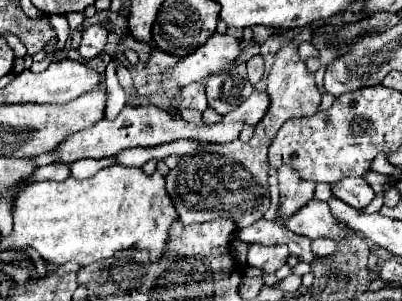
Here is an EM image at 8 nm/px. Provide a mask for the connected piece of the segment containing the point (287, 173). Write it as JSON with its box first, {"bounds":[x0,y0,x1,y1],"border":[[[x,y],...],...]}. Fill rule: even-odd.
{"bounds":[278,165,314,219],"border":[[[290,165],[278,169],[278,185],[280,185],[280,207],[278,217],[288,219],[298,209],[302,209],[314,197],[314,181],[302,181]]]}

